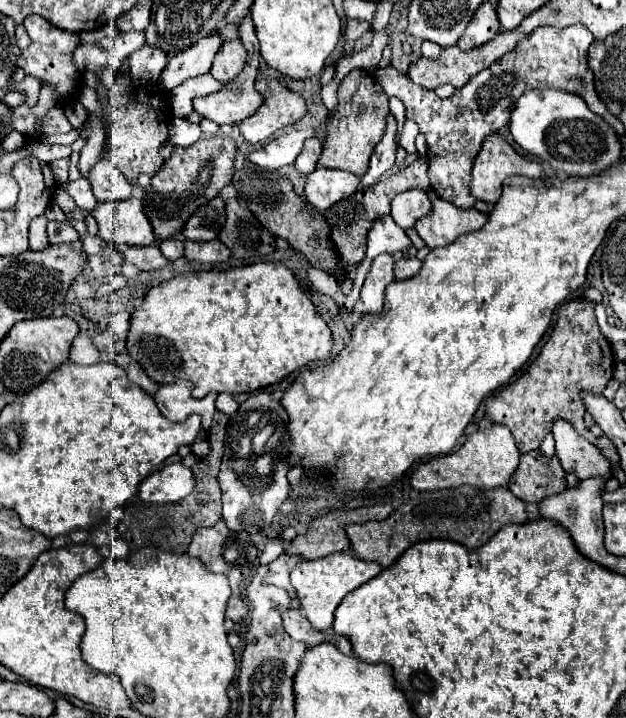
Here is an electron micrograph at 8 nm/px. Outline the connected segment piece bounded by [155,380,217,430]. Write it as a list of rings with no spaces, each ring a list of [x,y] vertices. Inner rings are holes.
[[[185,380],[167,384],[167,386],[159,386],[159,392],[155,394],[157,408],[165,414],[165,418],[169,418],[171,422],[183,422],[191,414],[199,414],[203,420],[201,422],[203,430],[209,430],[213,426],[213,416],[217,414],[215,398],[217,398],[215,392],[207,394],[201,400],[193,398],[191,384]]]

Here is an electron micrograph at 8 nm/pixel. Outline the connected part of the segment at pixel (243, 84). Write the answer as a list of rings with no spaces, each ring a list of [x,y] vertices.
[[[247,14],[247,18],[241,22],[239,26],[239,34],[241,34],[241,42],[243,46],[247,48],[247,64],[243,68],[243,72],[233,80],[229,82],[221,92],[215,92],[215,94],[209,94],[209,96],[201,96],[201,98],[195,98],[193,102],[193,108],[207,120],[215,122],[215,124],[239,124],[243,122],[245,118],[253,116],[259,106],[261,106],[261,98],[257,94],[257,90],[253,88],[253,82],[255,82],[255,74],[257,74],[257,66],[259,66],[259,42],[257,42],[257,36],[255,36],[255,26],[253,26],[253,20],[251,20],[251,14]]]

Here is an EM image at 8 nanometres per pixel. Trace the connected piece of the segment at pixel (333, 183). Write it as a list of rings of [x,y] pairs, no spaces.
[[[317,166],[317,170],[307,176],[305,198],[317,210],[327,210],[341,198],[349,198],[357,190],[357,186],[359,178],[355,174]]]

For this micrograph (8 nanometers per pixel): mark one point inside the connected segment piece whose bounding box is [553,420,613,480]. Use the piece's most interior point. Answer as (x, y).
(578, 456)

